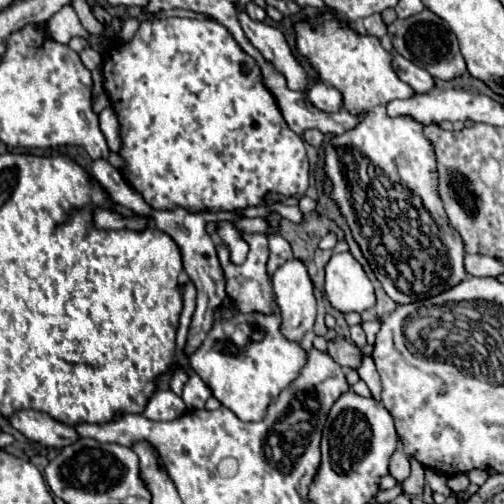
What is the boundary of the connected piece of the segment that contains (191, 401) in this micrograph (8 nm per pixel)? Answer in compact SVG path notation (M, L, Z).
M187 370L187 374L189 374L189 380L185 382L185 388L183 388L183 402L187 404L189 410L203 408L205 400L211 396L211 388L203 380L199 380L197 372Z

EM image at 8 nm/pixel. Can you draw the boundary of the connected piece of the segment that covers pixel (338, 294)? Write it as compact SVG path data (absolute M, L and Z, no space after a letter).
M349 252L333 254L325 266L325 296L343 314L375 306L373 284Z

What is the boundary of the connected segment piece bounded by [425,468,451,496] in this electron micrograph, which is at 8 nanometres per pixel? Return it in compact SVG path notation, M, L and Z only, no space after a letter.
M427 468L425 470L425 478L427 478L427 482L429 482L429 486L431 486L431 490L433 492L441 492L443 496L451 496L451 492L449 492L449 488L447 488L447 478L445 476L441 476L441 474L437 474L435 470L431 470L431 468Z

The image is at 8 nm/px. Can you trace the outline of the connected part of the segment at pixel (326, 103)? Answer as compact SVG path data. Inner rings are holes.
M323 82L313 84L313 88L307 92L307 100L321 112L339 112L341 110L339 92L335 92L335 88L327 88Z

